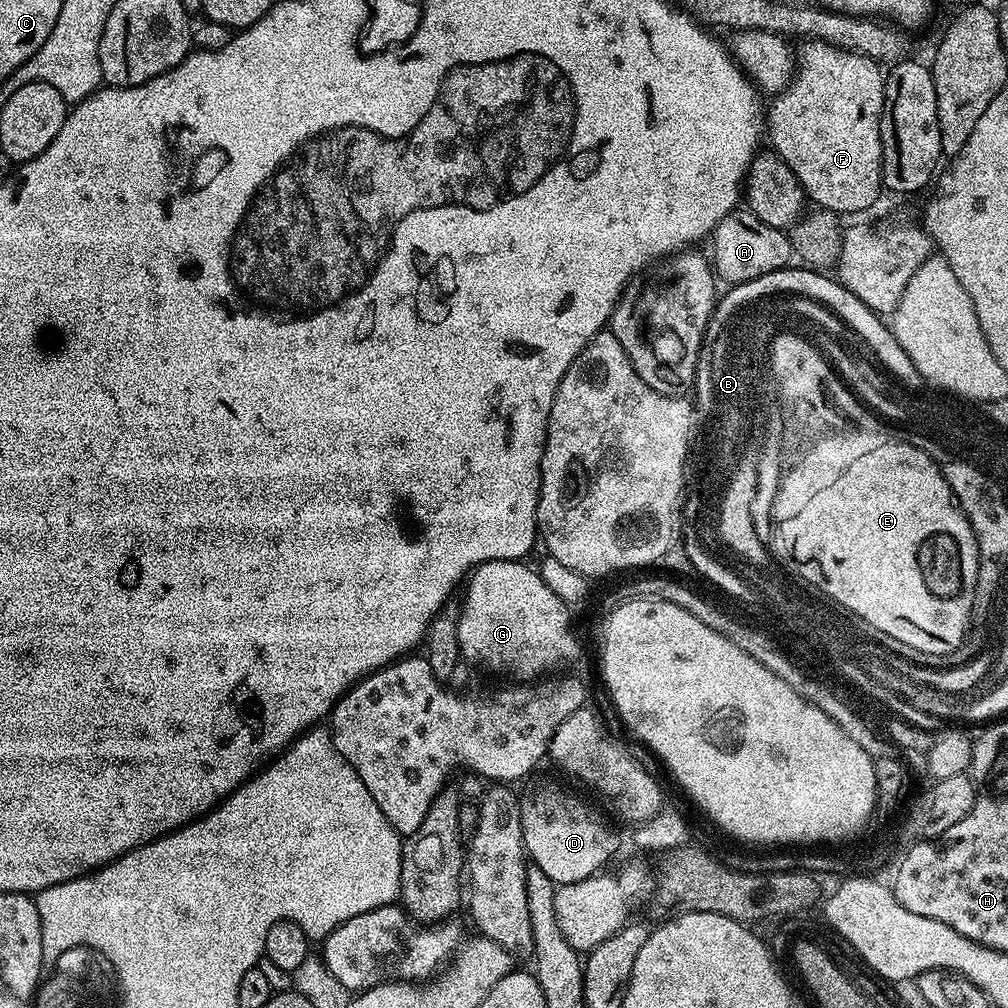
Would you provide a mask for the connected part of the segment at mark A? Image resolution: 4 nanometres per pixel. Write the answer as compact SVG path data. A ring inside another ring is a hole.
M747 210L727 212L712 233L711 244L710 260L714 265L715 275L723 283L725 280L725 285L728 286L750 282L759 275L787 268L794 256L791 239L781 229L766 226L766 222Z

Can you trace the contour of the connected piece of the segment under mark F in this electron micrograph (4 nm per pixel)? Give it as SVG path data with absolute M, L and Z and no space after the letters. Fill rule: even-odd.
M817 40L807 41L798 52L798 71L788 87L775 97L766 112L770 127L766 140L804 187L804 195L813 205L837 214L864 212L882 193L882 134L880 123L884 113L885 69L877 61L857 52L835 48Z

